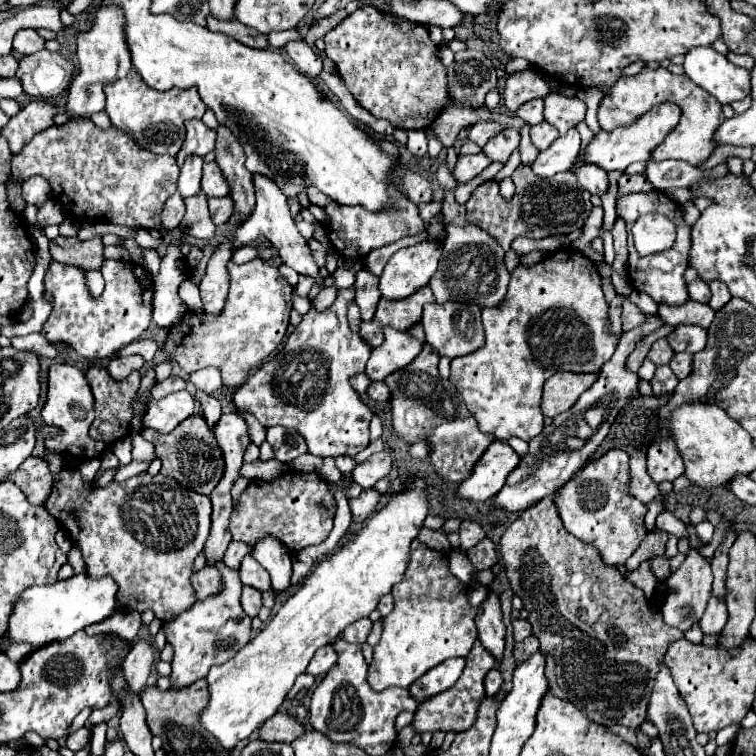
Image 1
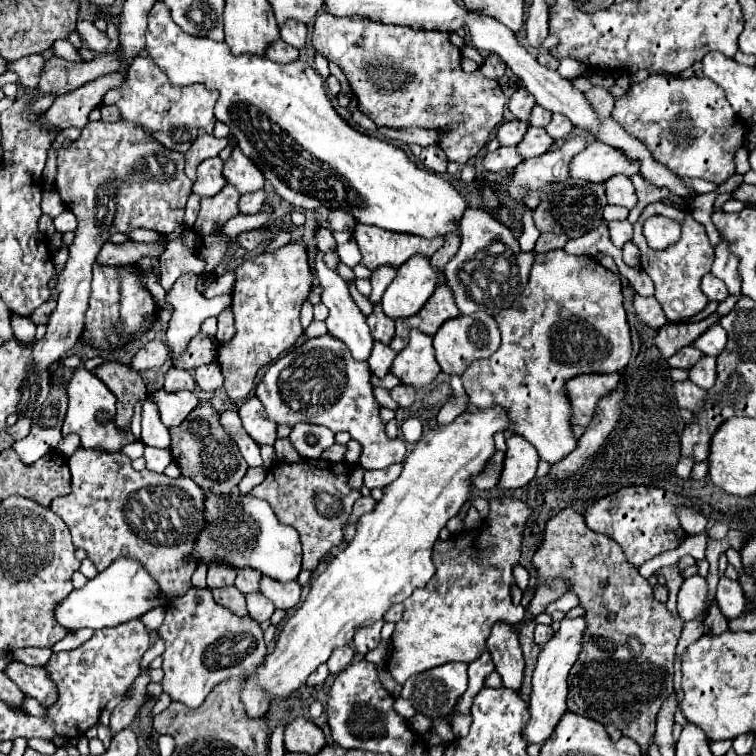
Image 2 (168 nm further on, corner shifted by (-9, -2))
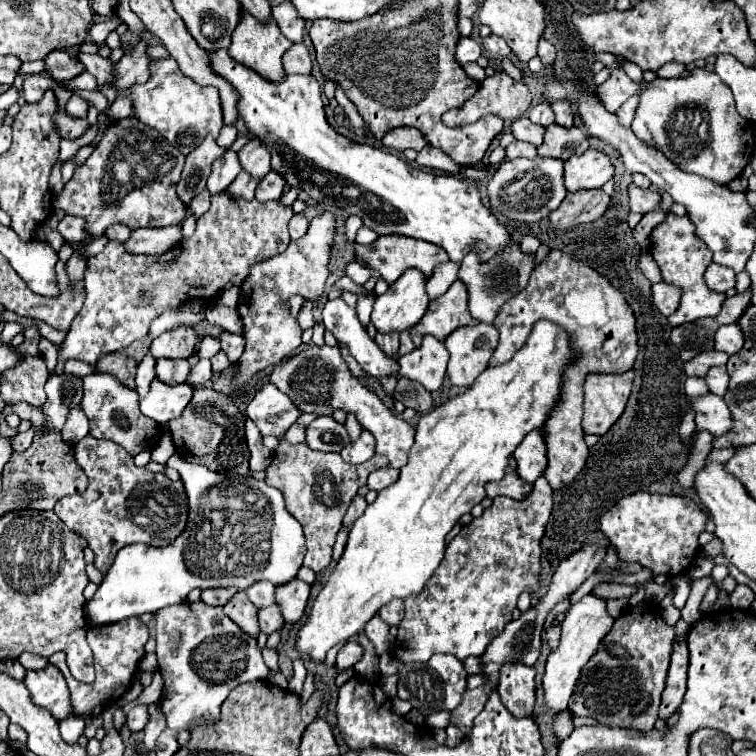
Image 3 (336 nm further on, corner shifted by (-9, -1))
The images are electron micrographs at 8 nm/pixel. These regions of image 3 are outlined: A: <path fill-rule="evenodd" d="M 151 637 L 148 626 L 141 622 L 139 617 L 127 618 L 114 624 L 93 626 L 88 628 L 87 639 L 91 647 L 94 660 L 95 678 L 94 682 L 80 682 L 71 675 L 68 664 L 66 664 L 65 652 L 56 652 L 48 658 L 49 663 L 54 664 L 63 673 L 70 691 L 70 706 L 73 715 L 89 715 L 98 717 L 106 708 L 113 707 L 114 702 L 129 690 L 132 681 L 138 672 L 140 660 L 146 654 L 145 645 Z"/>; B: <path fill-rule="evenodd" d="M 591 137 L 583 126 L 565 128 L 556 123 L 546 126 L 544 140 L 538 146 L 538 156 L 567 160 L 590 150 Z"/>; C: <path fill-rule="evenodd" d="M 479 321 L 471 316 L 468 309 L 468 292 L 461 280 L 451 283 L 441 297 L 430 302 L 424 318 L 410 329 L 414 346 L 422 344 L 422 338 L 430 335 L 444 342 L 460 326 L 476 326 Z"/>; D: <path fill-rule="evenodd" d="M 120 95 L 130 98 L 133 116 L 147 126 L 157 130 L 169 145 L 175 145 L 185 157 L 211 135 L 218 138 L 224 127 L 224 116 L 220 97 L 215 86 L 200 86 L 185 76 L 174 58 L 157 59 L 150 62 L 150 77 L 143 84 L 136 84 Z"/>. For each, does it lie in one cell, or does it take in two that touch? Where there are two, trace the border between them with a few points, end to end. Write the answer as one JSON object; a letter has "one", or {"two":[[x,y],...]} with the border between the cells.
{"A":"one","B":"one","C":"one","D":"one"}

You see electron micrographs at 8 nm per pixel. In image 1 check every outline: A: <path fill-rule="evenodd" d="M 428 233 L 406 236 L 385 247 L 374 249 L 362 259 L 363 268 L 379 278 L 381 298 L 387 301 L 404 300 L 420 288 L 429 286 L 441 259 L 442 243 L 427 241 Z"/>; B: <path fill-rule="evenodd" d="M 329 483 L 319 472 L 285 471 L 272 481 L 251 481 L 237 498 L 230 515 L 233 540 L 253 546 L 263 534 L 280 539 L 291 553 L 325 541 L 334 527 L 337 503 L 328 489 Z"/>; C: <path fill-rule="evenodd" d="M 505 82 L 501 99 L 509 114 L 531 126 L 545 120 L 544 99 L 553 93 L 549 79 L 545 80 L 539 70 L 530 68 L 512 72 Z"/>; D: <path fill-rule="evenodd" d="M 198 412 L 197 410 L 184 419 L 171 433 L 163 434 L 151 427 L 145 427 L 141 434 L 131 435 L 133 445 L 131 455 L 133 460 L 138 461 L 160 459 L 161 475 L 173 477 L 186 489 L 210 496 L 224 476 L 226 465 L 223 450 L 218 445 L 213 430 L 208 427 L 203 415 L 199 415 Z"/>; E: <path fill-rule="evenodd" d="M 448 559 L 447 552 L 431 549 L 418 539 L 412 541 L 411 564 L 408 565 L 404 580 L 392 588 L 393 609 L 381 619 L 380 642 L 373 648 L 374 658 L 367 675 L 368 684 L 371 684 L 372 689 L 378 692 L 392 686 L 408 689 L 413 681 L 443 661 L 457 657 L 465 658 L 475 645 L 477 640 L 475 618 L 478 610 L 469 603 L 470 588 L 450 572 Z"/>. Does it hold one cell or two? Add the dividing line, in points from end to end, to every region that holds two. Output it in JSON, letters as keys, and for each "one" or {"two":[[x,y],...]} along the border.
{"A":{"two":[[426,240],[400,248],[385,263],[379,278]]},"B":"one","C":{"two":[[543,99],[540,97],[531,98],[524,102],[515,114]]},"D":{"two":[[141,434],[154,449],[155,457]]},"E":"one"}

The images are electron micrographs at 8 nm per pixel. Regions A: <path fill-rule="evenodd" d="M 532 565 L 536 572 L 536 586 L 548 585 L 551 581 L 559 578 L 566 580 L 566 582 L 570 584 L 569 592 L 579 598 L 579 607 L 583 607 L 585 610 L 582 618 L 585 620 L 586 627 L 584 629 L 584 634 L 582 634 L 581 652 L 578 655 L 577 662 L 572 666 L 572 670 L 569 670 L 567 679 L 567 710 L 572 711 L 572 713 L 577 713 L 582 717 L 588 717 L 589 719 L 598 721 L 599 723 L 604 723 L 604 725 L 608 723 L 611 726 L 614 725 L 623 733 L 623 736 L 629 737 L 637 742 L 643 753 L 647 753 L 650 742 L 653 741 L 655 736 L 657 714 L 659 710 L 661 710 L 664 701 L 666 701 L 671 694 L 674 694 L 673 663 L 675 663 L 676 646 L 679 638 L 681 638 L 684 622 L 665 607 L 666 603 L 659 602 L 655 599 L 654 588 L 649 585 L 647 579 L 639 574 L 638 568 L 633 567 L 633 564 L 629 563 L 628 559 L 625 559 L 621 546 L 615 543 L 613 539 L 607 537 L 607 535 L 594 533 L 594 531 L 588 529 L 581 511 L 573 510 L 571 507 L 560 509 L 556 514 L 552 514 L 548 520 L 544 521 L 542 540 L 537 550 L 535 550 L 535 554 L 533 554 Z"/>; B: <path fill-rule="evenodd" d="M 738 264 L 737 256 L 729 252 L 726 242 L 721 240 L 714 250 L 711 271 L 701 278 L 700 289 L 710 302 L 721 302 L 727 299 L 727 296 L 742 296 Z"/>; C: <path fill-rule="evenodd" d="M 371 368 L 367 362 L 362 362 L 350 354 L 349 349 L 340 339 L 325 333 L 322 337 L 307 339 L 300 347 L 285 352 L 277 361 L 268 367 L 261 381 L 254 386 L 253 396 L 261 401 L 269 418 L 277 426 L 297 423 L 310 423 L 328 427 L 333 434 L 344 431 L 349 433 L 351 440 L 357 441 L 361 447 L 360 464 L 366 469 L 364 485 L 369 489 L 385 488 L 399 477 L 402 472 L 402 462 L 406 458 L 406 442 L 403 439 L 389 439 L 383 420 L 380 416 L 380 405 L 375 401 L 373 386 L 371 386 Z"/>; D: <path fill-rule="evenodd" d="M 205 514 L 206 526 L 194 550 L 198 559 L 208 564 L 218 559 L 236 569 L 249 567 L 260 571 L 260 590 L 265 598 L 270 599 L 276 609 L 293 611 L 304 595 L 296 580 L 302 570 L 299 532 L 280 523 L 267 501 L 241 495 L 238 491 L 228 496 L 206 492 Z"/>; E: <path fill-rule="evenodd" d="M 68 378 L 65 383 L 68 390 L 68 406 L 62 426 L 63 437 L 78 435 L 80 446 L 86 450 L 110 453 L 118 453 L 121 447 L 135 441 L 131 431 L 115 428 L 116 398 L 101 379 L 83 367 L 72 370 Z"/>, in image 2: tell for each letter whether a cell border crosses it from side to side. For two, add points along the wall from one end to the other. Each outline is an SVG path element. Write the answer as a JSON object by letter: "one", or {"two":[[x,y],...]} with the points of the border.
{"A":"one","B":{"two":[[710,272],[724,284],[728,295]]},"C":{"two":[[401,463],[392,462],[382,468],[366,470]]},"D":{"two":[[262,575],[264,574],[267,577],[281,581],[296,580]]},"E":"one"}

